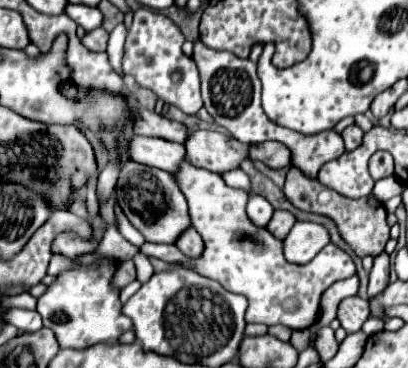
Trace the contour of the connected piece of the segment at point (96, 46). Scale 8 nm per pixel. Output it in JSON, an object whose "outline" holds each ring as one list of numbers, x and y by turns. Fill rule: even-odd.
{"outline":[[95,28,91,32,85,32,81,36,81,44,87,46,89,50,95,50,95,52,103,52,107,48,107,32,103,28]]}

